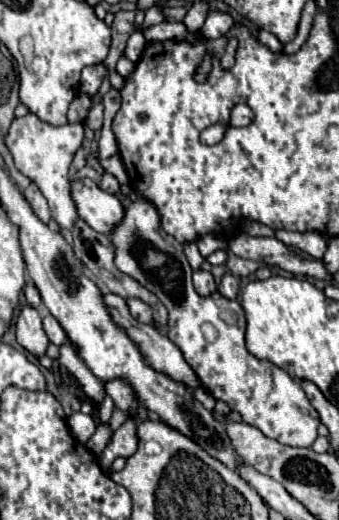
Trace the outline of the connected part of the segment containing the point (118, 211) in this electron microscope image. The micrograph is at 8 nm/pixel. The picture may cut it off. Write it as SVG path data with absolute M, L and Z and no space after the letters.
M83 178L71 182L71 194L79 210L79 218L93 230L107 234L123 220L123 204L117 196L103 192L93 180Z

